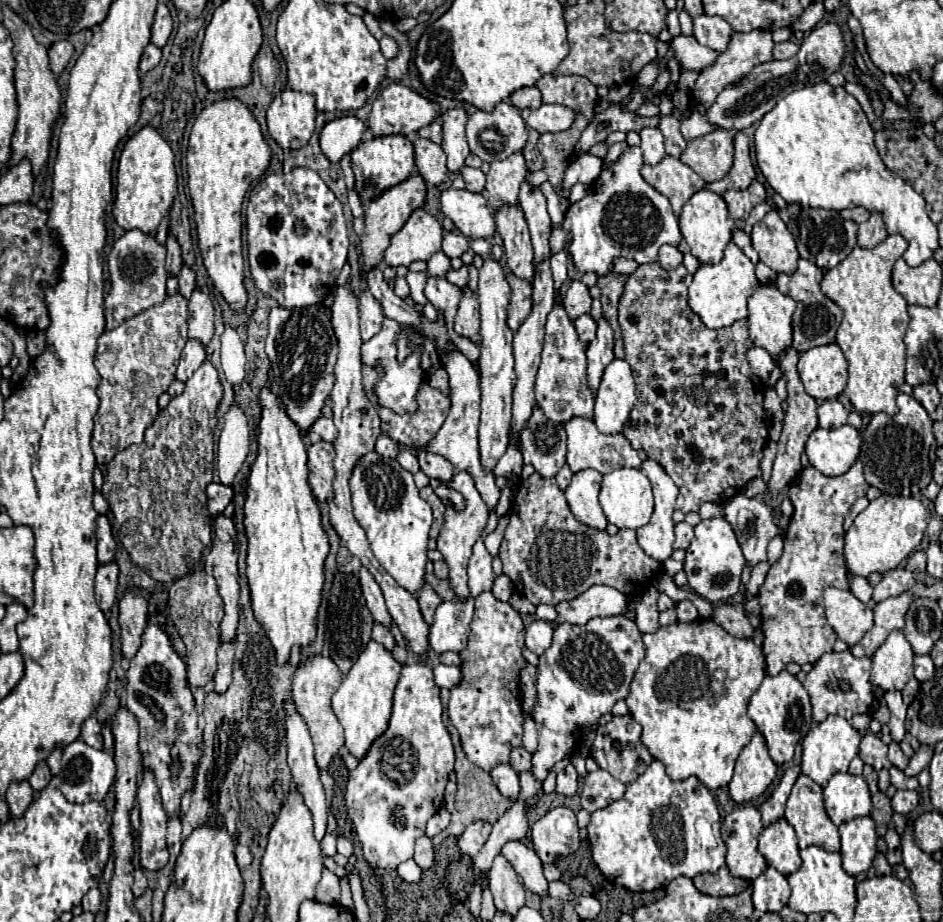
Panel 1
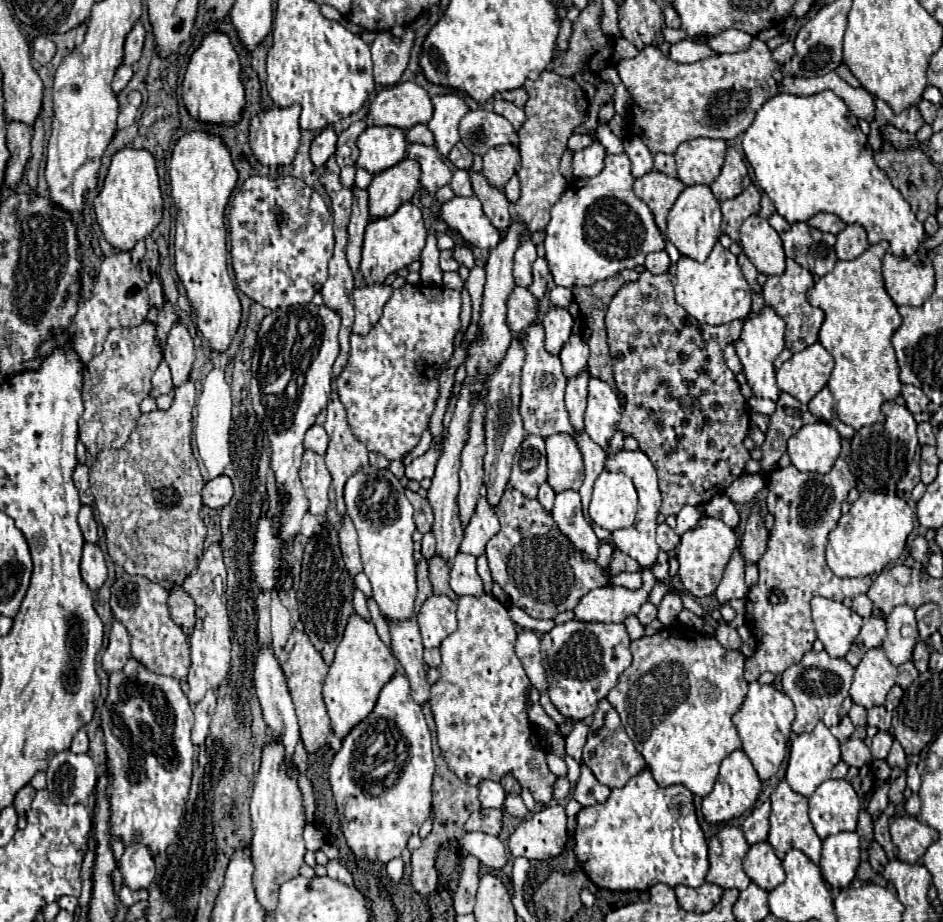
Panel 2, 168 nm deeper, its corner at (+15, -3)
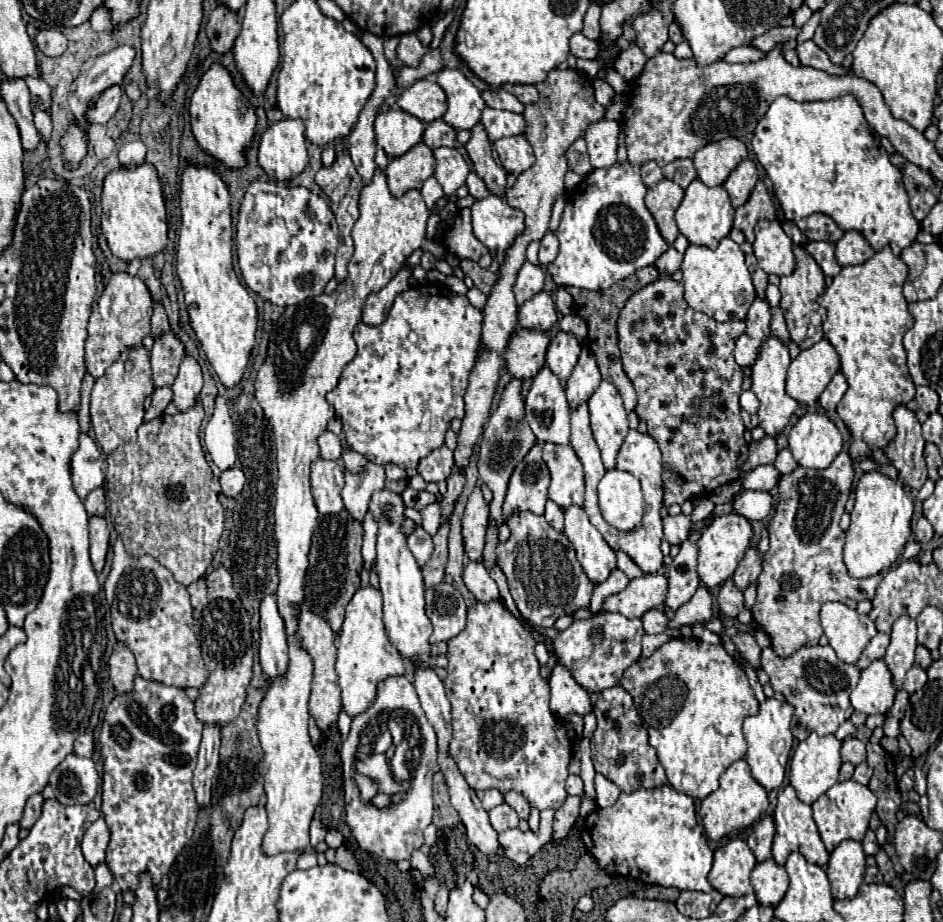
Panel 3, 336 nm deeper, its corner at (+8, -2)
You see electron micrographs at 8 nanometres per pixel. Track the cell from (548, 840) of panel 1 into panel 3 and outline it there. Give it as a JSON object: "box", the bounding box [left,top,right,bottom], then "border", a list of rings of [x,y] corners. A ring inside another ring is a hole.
{"box":[553,797,581,841],"border":[[[567,797],[565,803],[557,809],[553,823],[553,841],[561,841],[569,833],[569,829],[579,817],[579,807],[581,807],[581,797]]]}

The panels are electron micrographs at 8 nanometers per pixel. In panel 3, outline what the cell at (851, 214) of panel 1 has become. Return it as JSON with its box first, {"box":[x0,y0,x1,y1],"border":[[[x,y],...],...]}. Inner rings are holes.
{"box":[797,213,843,243],"border":[[[813,213],[805,219],[799,219],[797,227],[803,231],[807,241],[837,243],[843,237],[843,231],[837,227],[837,223],[823,213]]]}

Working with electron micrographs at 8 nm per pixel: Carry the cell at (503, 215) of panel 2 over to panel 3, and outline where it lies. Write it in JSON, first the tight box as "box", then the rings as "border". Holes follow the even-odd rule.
{"box":[465,123,507,197],"border":[[[477,123],[475,129],[471,129],[471,139],[465,143],[465,149],[473,161],[477,175],[485,181],[487,189],[491,193],[503,197],[507,173],[493,159],[493,145],[487,137],[487,131],[483,129],[483,123]]]}

